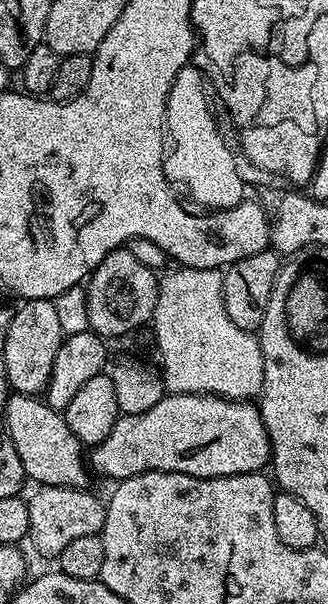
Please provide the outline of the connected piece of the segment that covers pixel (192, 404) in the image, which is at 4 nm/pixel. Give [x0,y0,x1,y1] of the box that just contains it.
[90,394,272,481]

